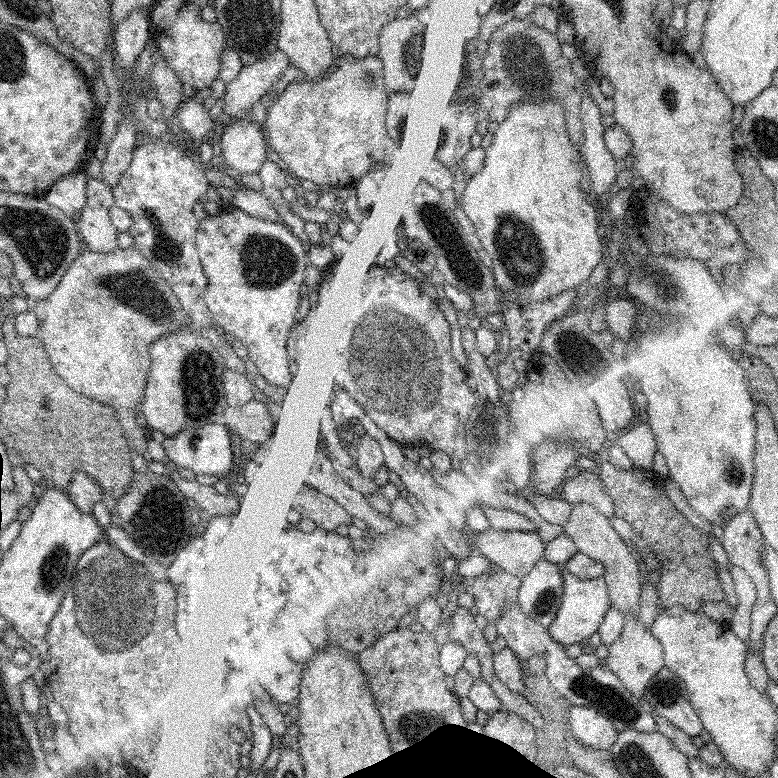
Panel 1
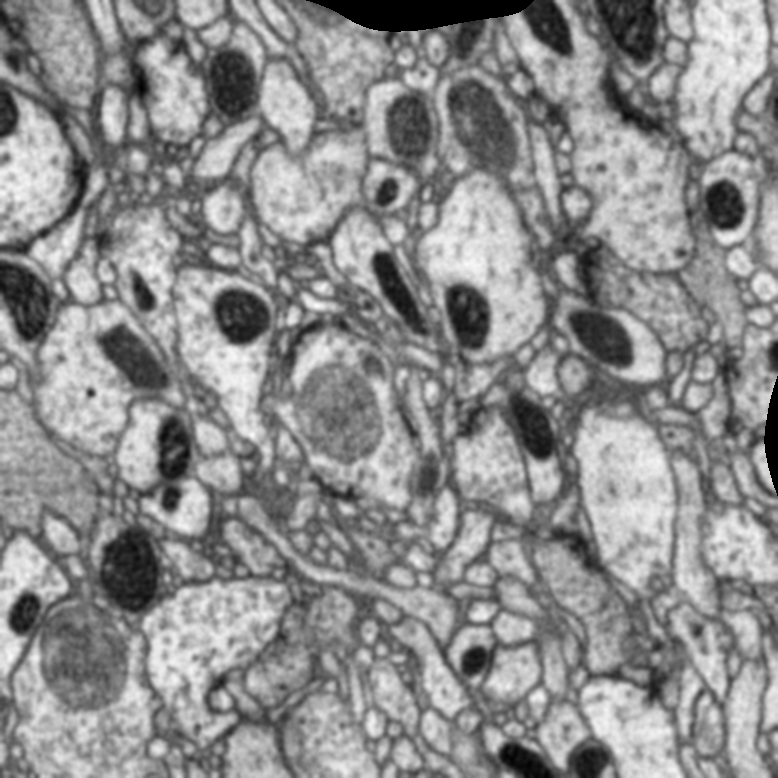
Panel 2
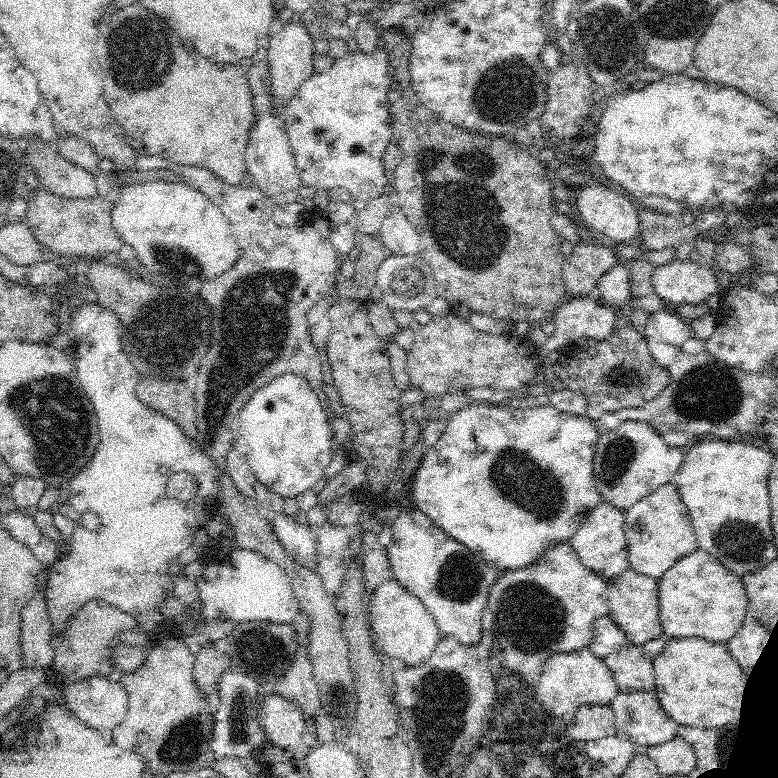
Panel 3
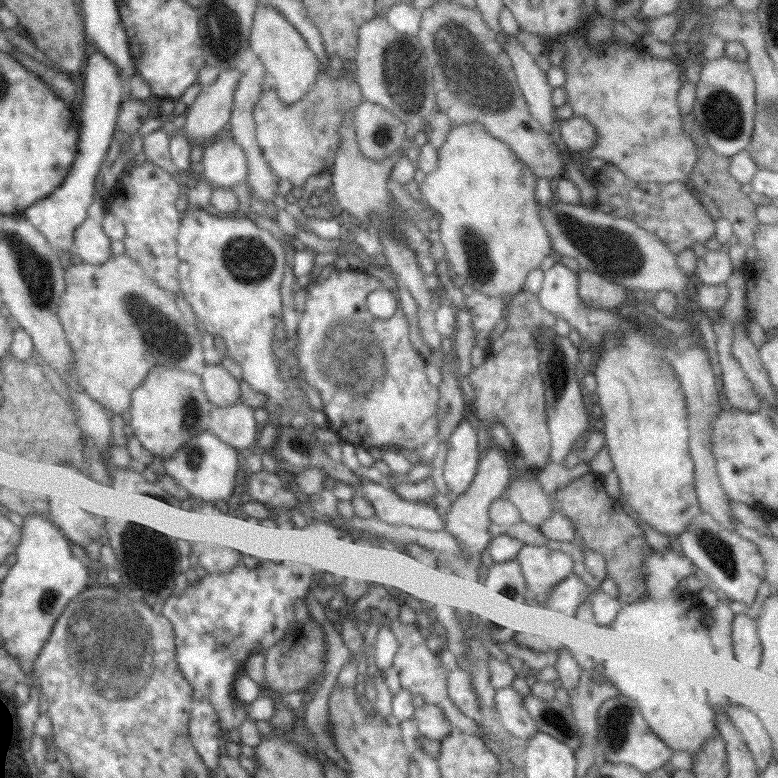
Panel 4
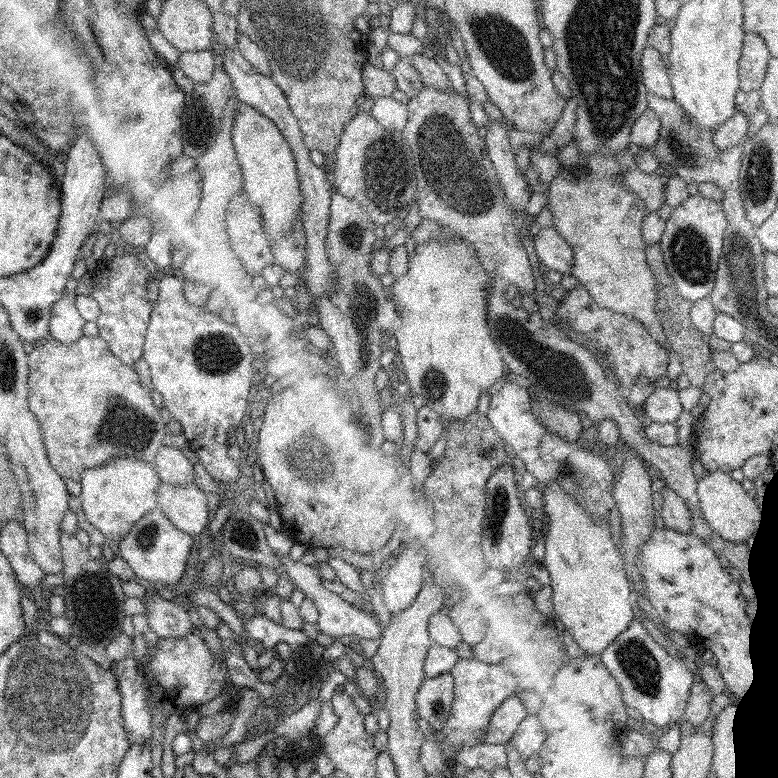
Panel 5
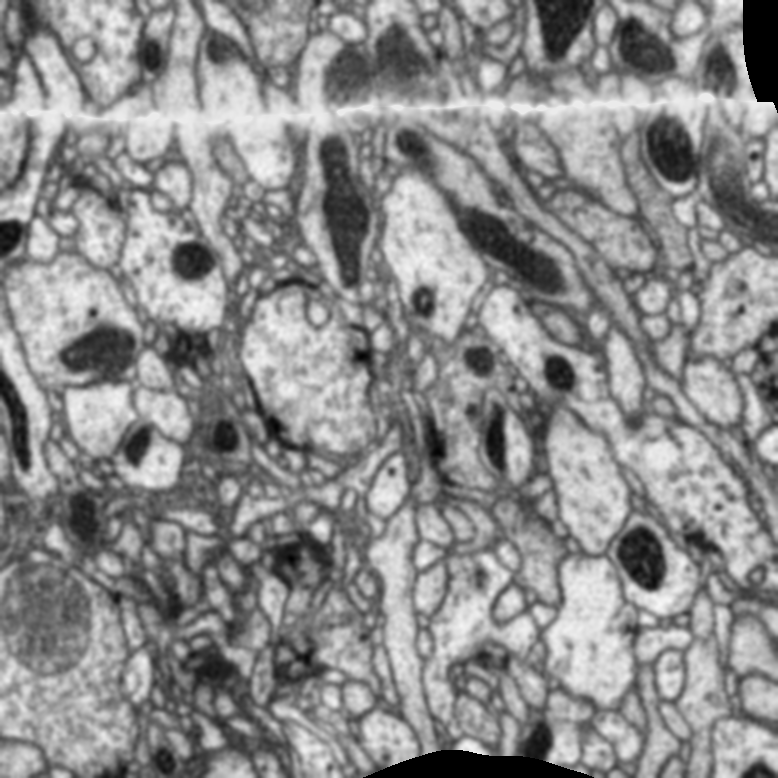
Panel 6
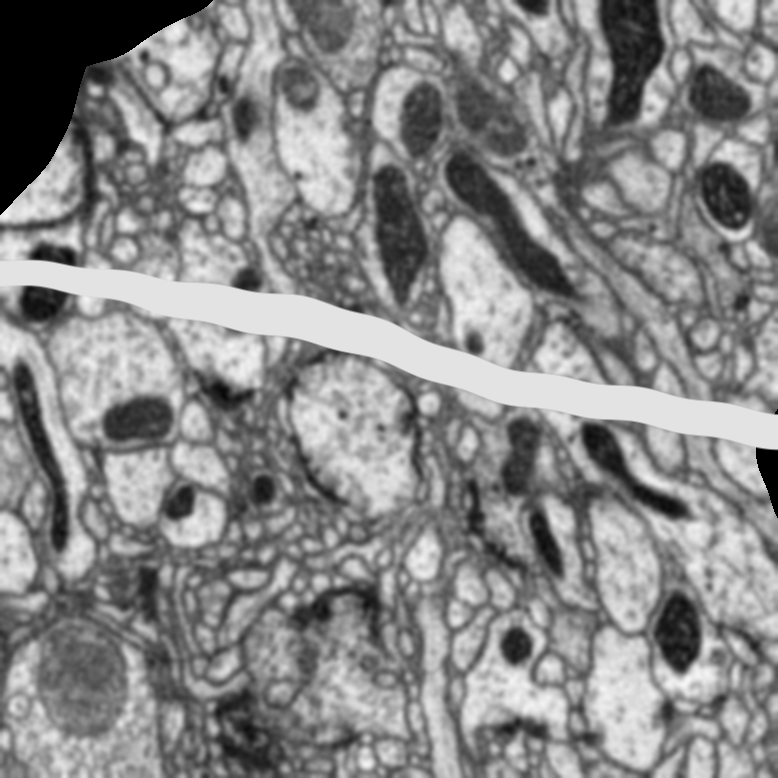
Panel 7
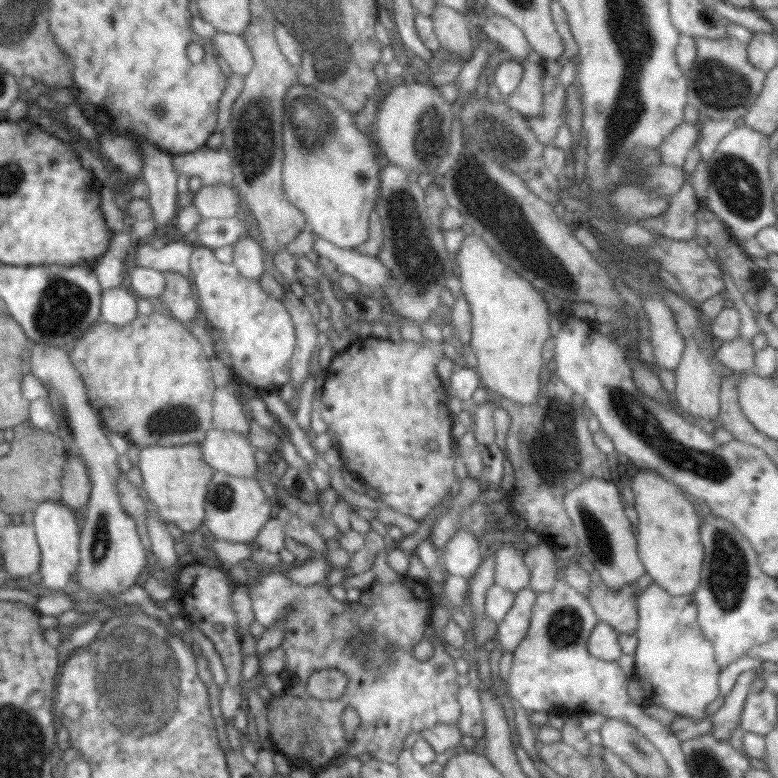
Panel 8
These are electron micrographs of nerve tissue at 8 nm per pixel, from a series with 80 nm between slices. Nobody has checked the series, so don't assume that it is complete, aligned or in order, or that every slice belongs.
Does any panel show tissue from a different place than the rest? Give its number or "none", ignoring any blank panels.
3

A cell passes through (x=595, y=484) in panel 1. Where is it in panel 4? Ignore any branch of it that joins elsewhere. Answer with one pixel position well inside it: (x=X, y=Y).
(x=527, y=494)

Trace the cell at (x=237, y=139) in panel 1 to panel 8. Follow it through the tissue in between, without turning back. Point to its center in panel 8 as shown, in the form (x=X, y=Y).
(x=248, y=259)

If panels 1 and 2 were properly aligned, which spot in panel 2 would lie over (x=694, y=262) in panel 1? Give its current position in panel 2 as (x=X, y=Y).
(x=639, y=321)

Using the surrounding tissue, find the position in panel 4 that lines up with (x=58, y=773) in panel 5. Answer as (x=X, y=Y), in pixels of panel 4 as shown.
(x=129, y=722)

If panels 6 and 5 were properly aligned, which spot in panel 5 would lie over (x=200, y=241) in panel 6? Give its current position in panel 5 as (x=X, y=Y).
(x=227, y=332)

